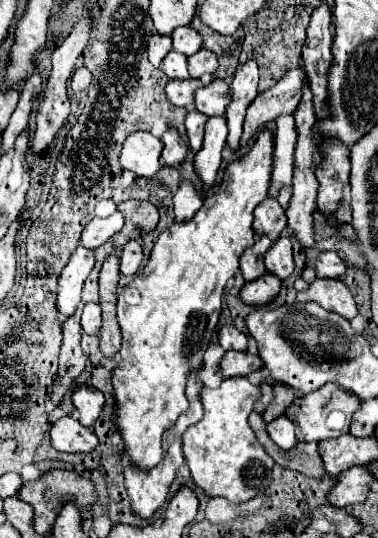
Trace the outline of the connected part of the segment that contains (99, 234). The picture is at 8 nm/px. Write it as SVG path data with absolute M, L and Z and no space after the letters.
M115 211L111 217L105 217L105 219L89 221L87 227L83 229L81 245L87 249L97 249L105 241L109 241L115 233L119 233L119 229L123 229L123 221L125 219L121 211Z

